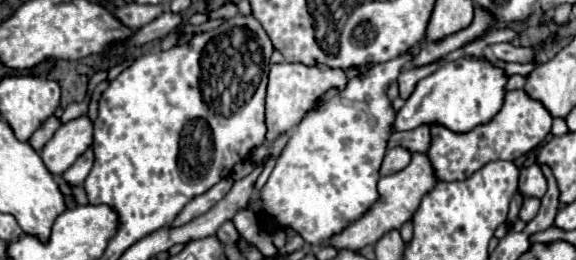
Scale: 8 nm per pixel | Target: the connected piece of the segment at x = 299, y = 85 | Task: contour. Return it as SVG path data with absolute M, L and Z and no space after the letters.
M279 63L271 65L269 69L269 83L267 83L267 103L265 103L265 125L267 125L267 135L265 139L273 143L281 133L293 131L299 121L305 117L309 109L313 109L319 101L319 97L337 87L343 89L347 83L347 77L341 69L331 69L331 67L309 67L303 63Z

